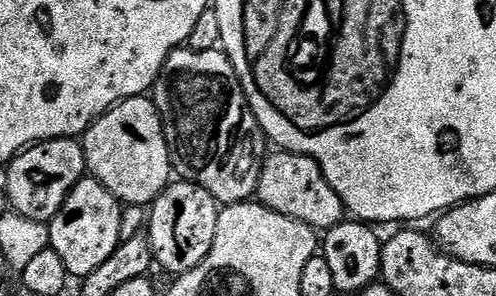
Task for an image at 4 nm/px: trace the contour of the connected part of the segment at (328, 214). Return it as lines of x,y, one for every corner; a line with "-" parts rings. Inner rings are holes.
272,151
265,156
264,166
258,179
255,200
278,215
286,215
295,221
301,221
317,231
327,231
345,220
344,201
330,187
324,173
314,159
301,153

